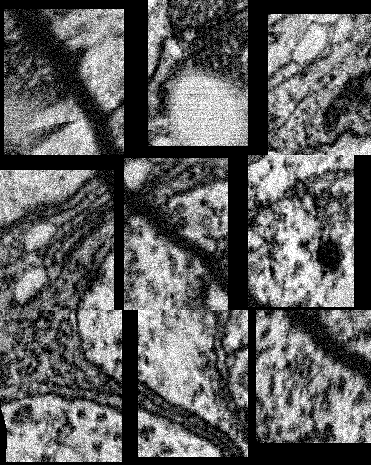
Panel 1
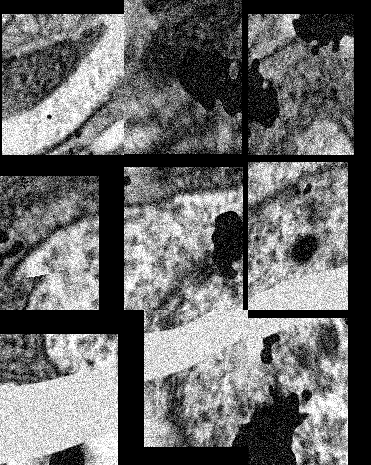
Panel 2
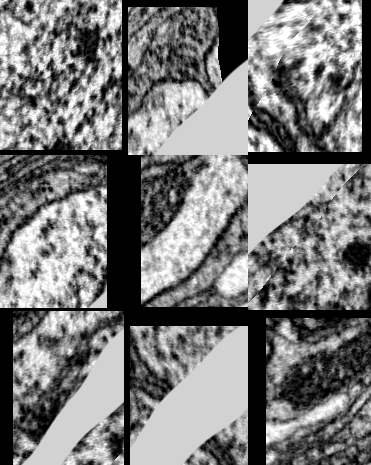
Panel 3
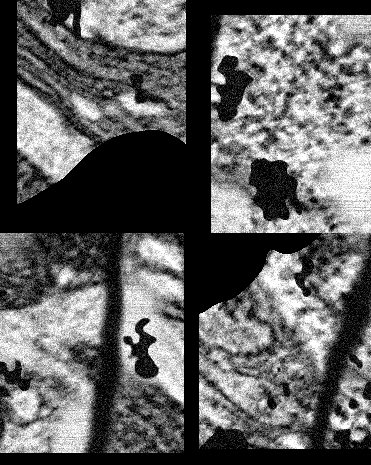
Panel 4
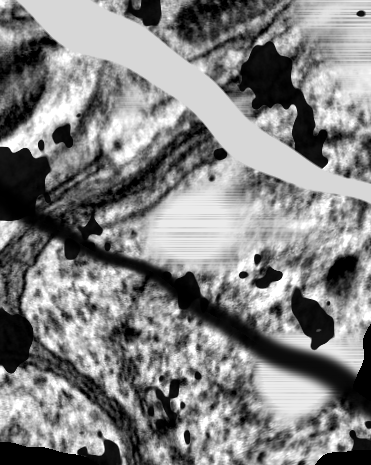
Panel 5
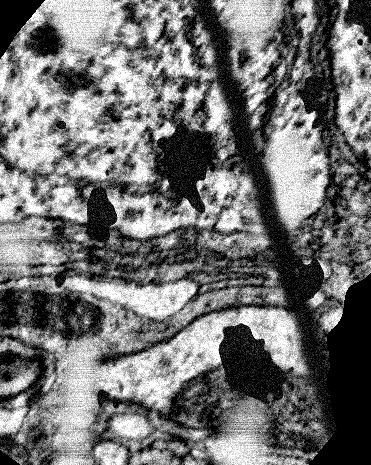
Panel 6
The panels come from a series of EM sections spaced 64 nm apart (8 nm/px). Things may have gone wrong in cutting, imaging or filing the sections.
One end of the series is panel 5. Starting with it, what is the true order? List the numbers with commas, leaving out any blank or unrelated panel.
5, 6, 3, 2, 1, 4

